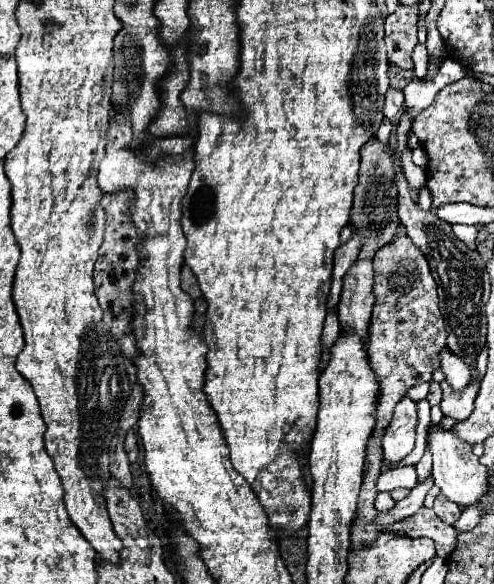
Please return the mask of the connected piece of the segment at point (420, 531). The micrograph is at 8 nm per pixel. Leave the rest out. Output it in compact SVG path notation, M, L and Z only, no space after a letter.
M421 508L419 514L399 522L393 526L391 530L393 534L407 534L407 536L427 536L435 542L435 548L437 548L437 556L439 558L447 558L451 554L451 550L455 548L455 542L457 542L457 530L449 524L445 524L443 520L439 520L437 516L431 516L431 510L429 508Z

